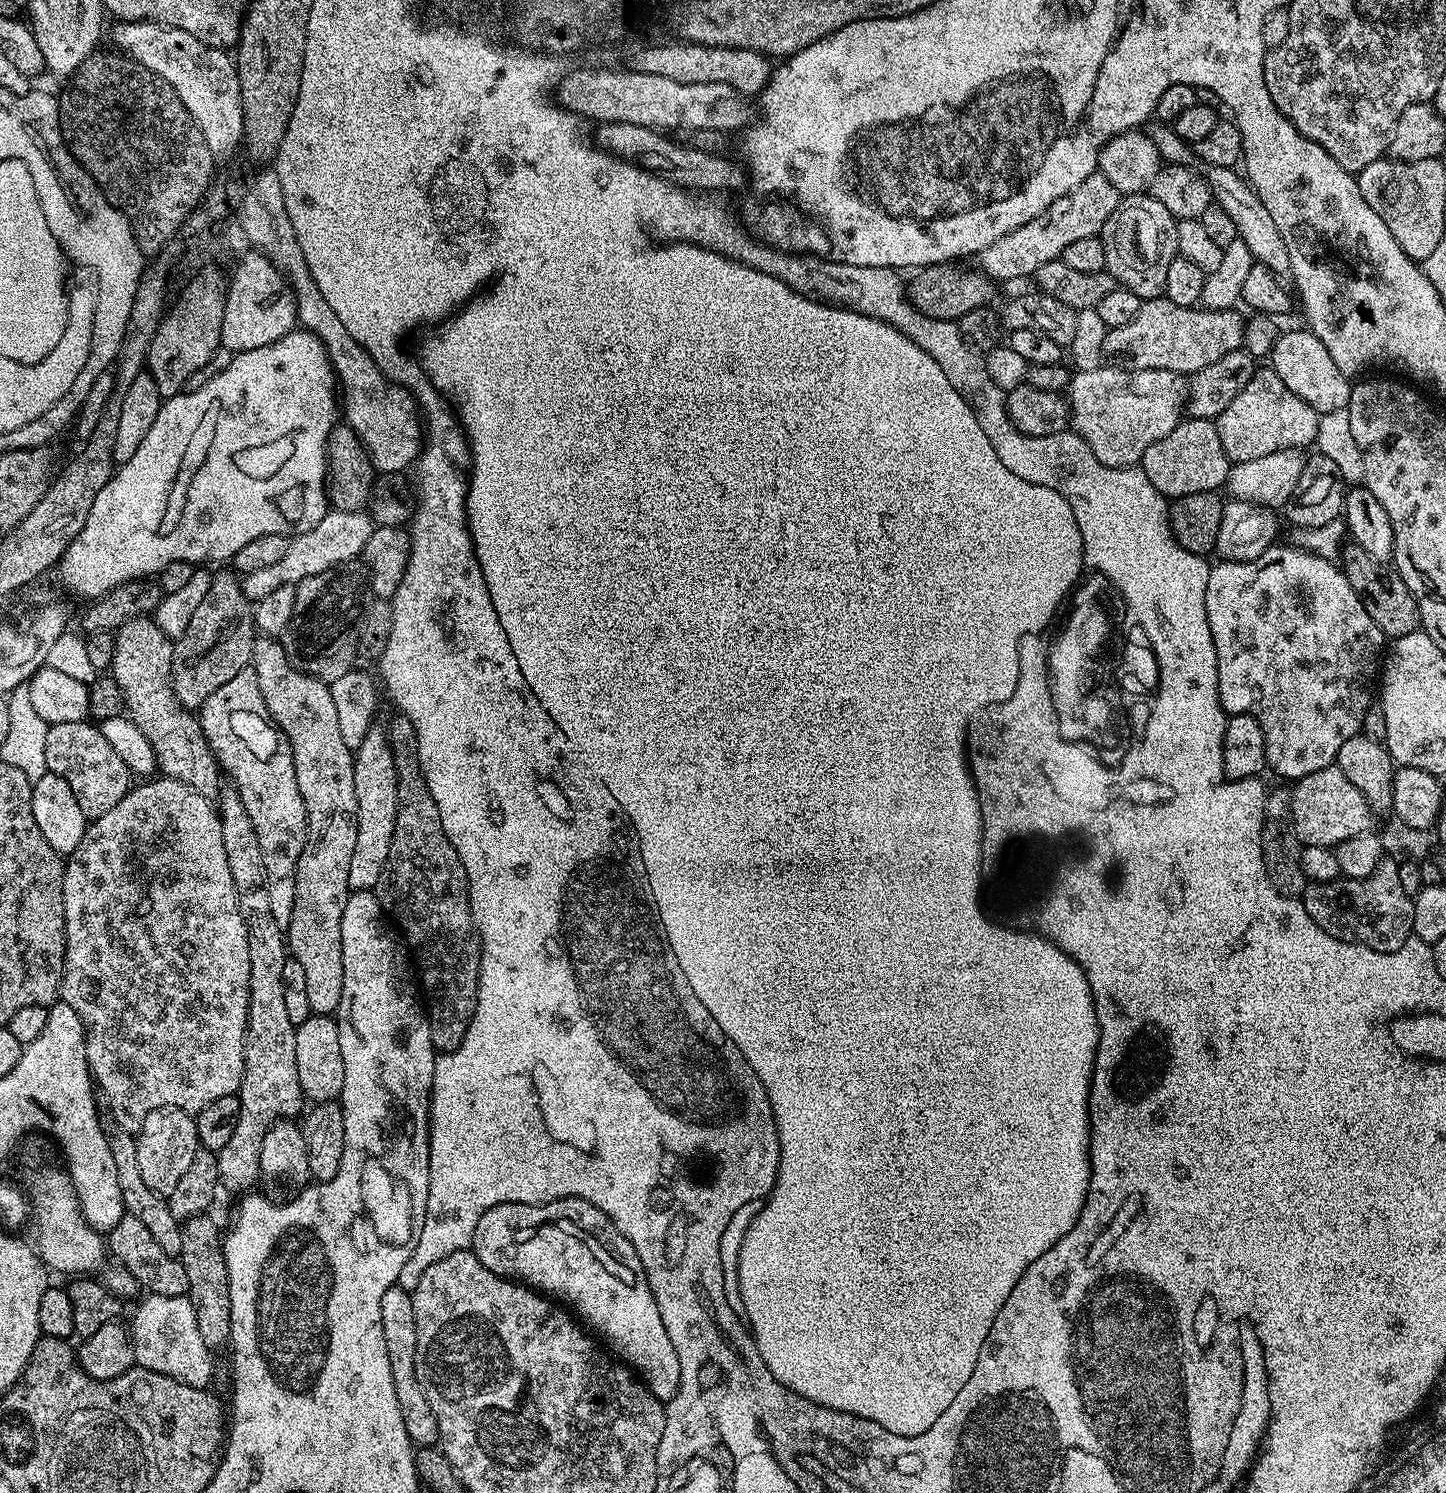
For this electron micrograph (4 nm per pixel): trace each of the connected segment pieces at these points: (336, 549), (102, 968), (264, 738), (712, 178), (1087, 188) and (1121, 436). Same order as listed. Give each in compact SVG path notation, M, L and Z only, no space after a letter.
M329 510L322 518L322 522L318 522L318 526L314 526L314 530L306 530L289 539L286 555L276 564L262 570L254 570L254 574L244 576L240 580L240 588L244 591L244 597L250 602L255 602L266 598L266 594L270 594L273 590L278 590L278 586L297 585L302 582L302 578L317 576L322 574L322 570L339 568L341 564L355 561L363 553L366 538L370 538L373 527L373 520L367 511Z
M156 779L137 783L140 784L137 788L136 785L129 787L118 806L91 821L85 827L84 841L70 853L64 865L62 902L66 918L66 954L60 995L63 1003L70 1005L74 1014L82 1020L88 1069L92 1072L95 1087L102 1096L104 1091L117 1117L143 1118L159 1108L198 1113L218 1098L237 1095L244 1073L244 1043L250 1010L250 946L246 922L238 906L234 878L230 874L230 865L226 863L220 814L217 805L209 797L198 794L198 790L177 780Z
M252 667L242 669L238 674L234 674L234 678L230 678L230 682L226 682L226 686L218 686L218 690L214 690L214 694L210 694L210 698L206 698L206 702L198 709L198 719L206 742L210 746L212 753L216 755L216 763L222 769L223 775L230 779L231 787L238 790L238 794L242 798L242 806L246 806L246 814L250 814L250 822L254 822L254 834L258 834L258 846L262 846L262 866L266 870L266 894L270 897L270 914L274 917L274 922L278 922L281 930L286 930L290 926L290 914L294 914L294 874L298 870L298 858L302 858L302 846L306 842L306 830L308 829L308 815L306 814L306 806L302 802L302 794L298 790L298 778L294 778L294 758L290 750L290 742L280 733L280 729L276 727L276 723L272 721L272 716L266 710L266 706L262 702L262 690L258 690L258 682Z
M630 122L600 124L594 132L596 147L616 156L619 160L628 161L629 165L644 168L655 173L661 179L671 182L679 188L695 190L701 194L720 194L718 192L736 191L749 183L750 177L743 165L727 160L727 155L703 153L700 150L687 148L676 143L671 135L654 128L634 126Z
M1100 171L1092 173L1086 182L1082 182L1070 194L1058 198L1038 218L1018 226L1018 230L1010 230L1010 234L1002 234L998 242L990 242L986 250L978 253L979 271L989 280L999 282L1006 278L1035 277L1038 266L1046 266L1046 262L1059 260L1062 250L1070 246L1070 242L1081 238L1099 236L1106 218L1114 214L1114 210L1121 202L1121 194L1106 182Z
M1101 366L1094 370L1076 372L1066 389L1071 431L1079 434L1086 446L1090 446L1098 462L1111 468L1139 465L1146 450L1150 450L1158 438L1166 438L1166 434L1170 434L1170 430L1174 430L1174 426L1182 419L1182 409L1186 404L1186 384L1180 380L1183 379L1170 370L1127 372L1121 368Z

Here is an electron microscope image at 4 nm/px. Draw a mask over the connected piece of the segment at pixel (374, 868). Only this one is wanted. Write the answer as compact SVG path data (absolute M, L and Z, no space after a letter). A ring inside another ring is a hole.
M373 722L360 746L354 749L354 790L358 794L358 838L354 842L354 854L350 854L350 878L352 892L375 889L382 878L386 858L390 858L390 842L394 838L394 822L398 814L398 774L394 770L394 754L390 750L388 729L383 723Z

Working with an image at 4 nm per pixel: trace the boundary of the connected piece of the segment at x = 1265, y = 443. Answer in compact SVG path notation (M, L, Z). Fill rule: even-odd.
M1260 366L1250 382L1238 390L1234 402L1230 402L1215 421L1229 461L1250 462L1250 458L1262 458L1262 454L1291 448L1304 450L1307 444L1308 447L1315 445L1320 413L1302 402L1298 394L1293 394L1273 368Z

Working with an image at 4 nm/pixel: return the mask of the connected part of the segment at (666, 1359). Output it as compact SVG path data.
M579 1196L549 1204L499 1204L478 1218L471 1251L486 1270L517 1281L571 1309L643 1380L654 1398L667 1402L680 1393L682 1366L678 1362L678 1350L674 1350L674 1342L670 1342L670 1334L666 1326L662 1326L662 1314L658 1314L658 1302L650 1290L642 1262L632 1243L596 1204L581 1200Z

